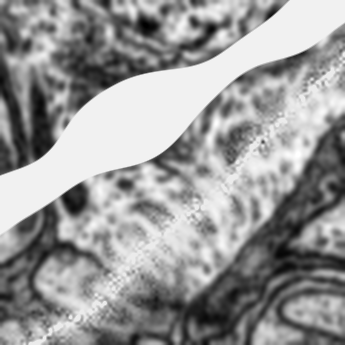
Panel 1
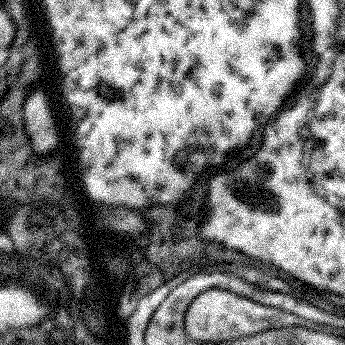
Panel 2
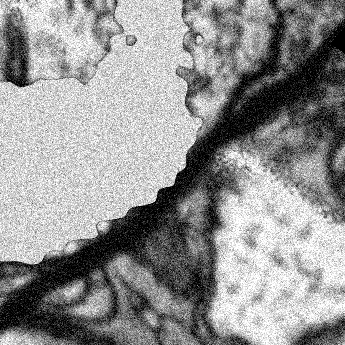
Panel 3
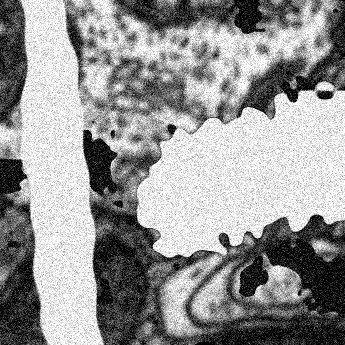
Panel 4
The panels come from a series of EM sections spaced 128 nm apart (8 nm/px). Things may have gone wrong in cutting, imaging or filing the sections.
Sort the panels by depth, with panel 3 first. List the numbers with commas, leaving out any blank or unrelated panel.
3, 2, 4, 1

